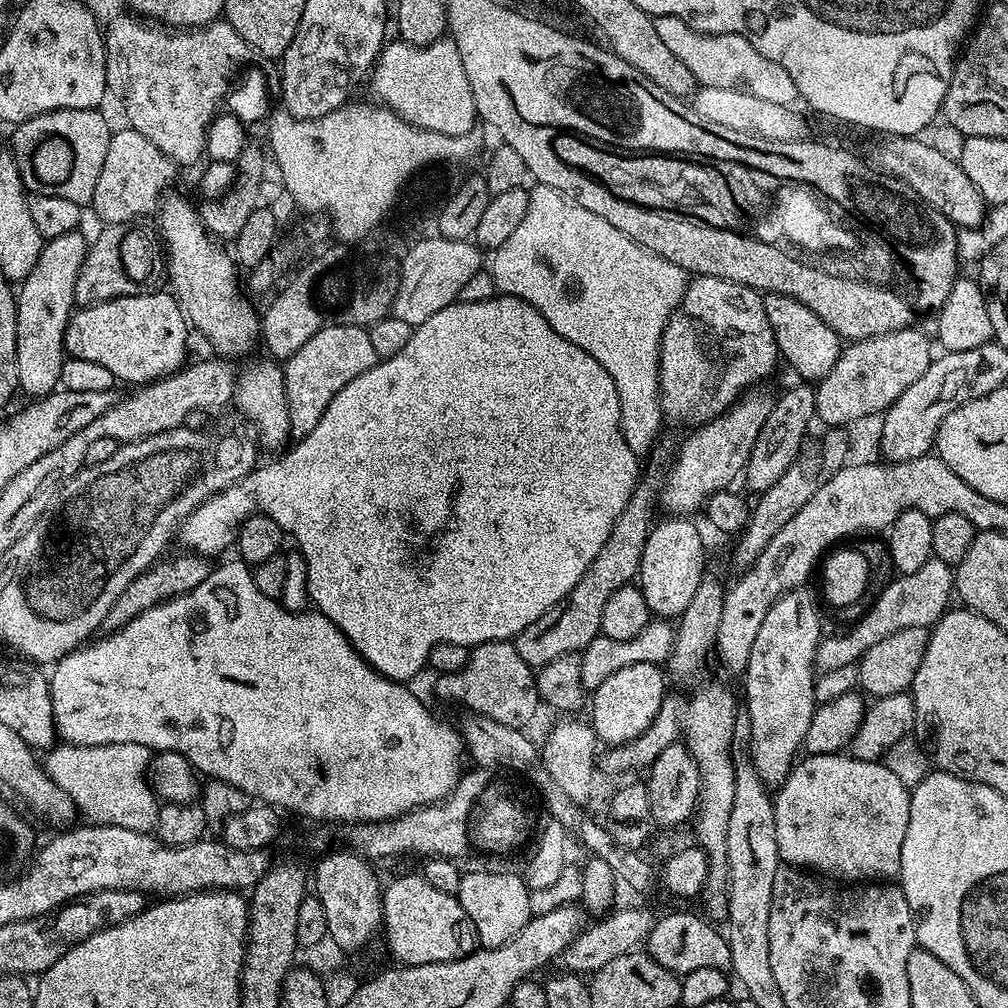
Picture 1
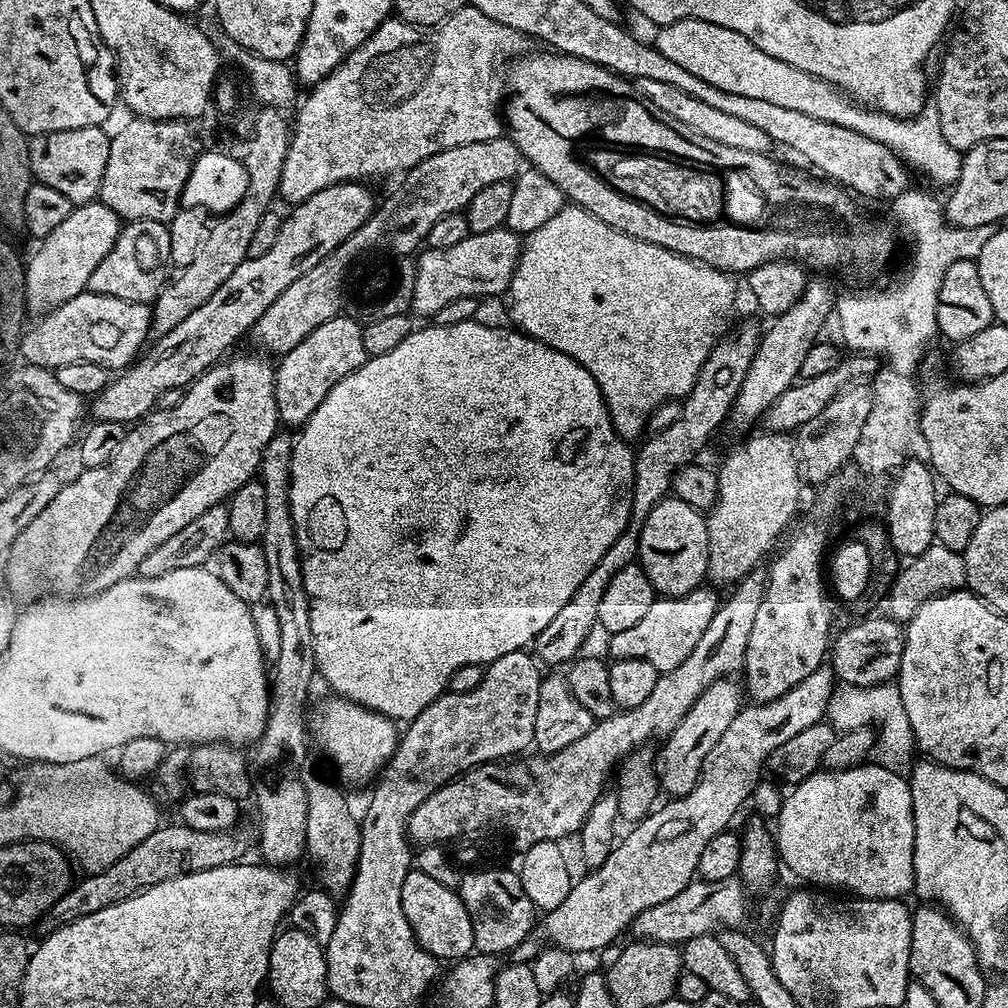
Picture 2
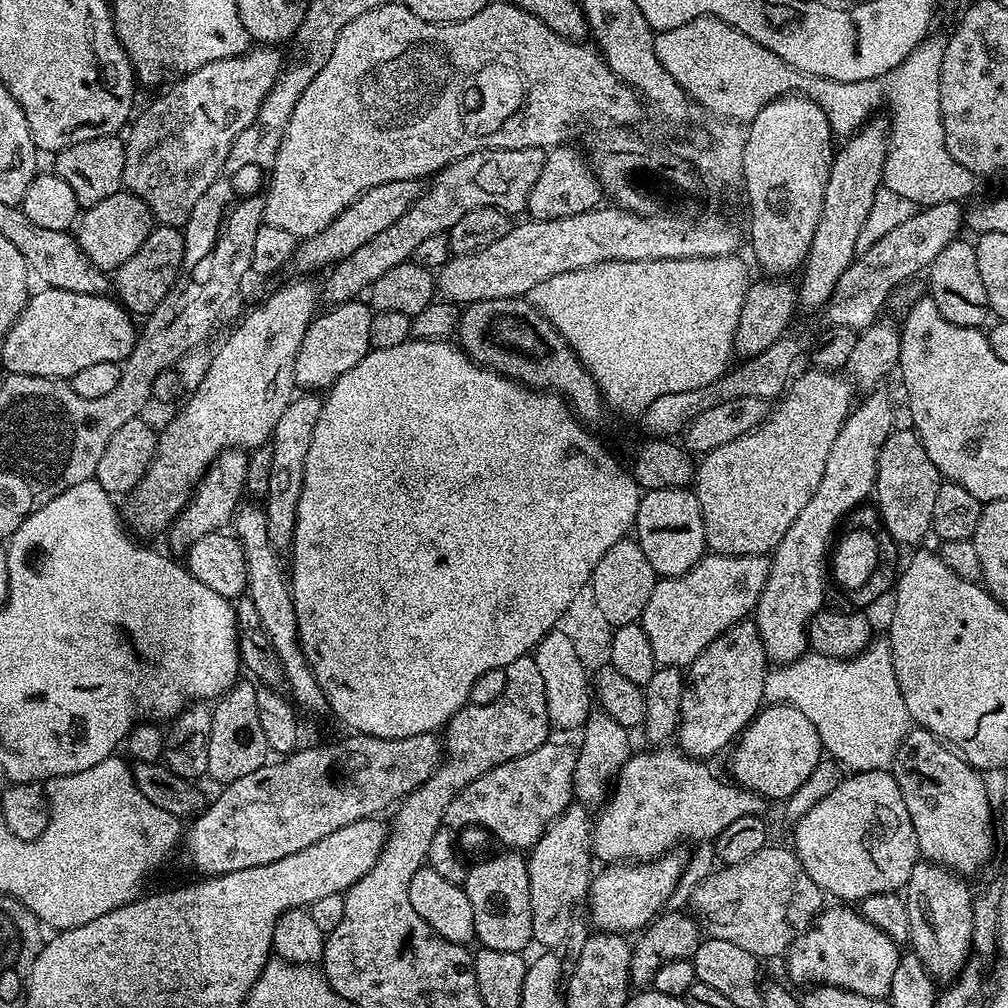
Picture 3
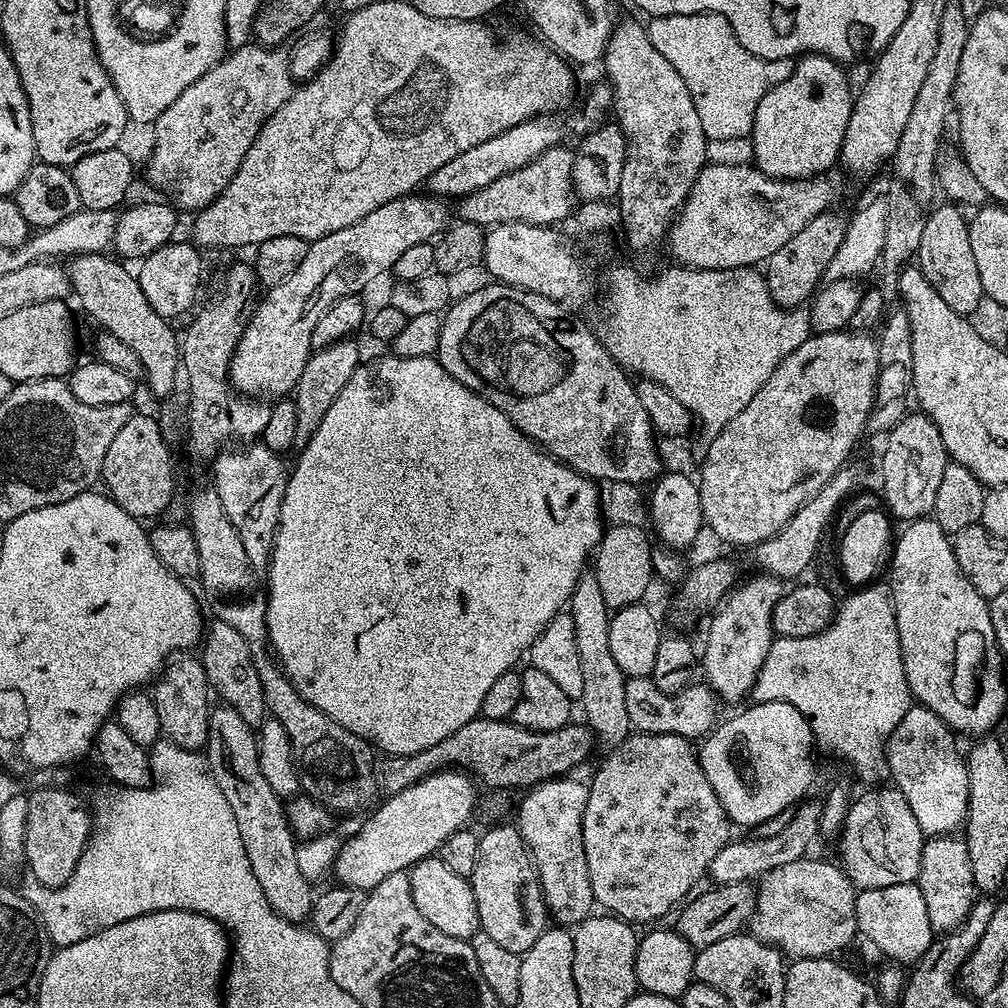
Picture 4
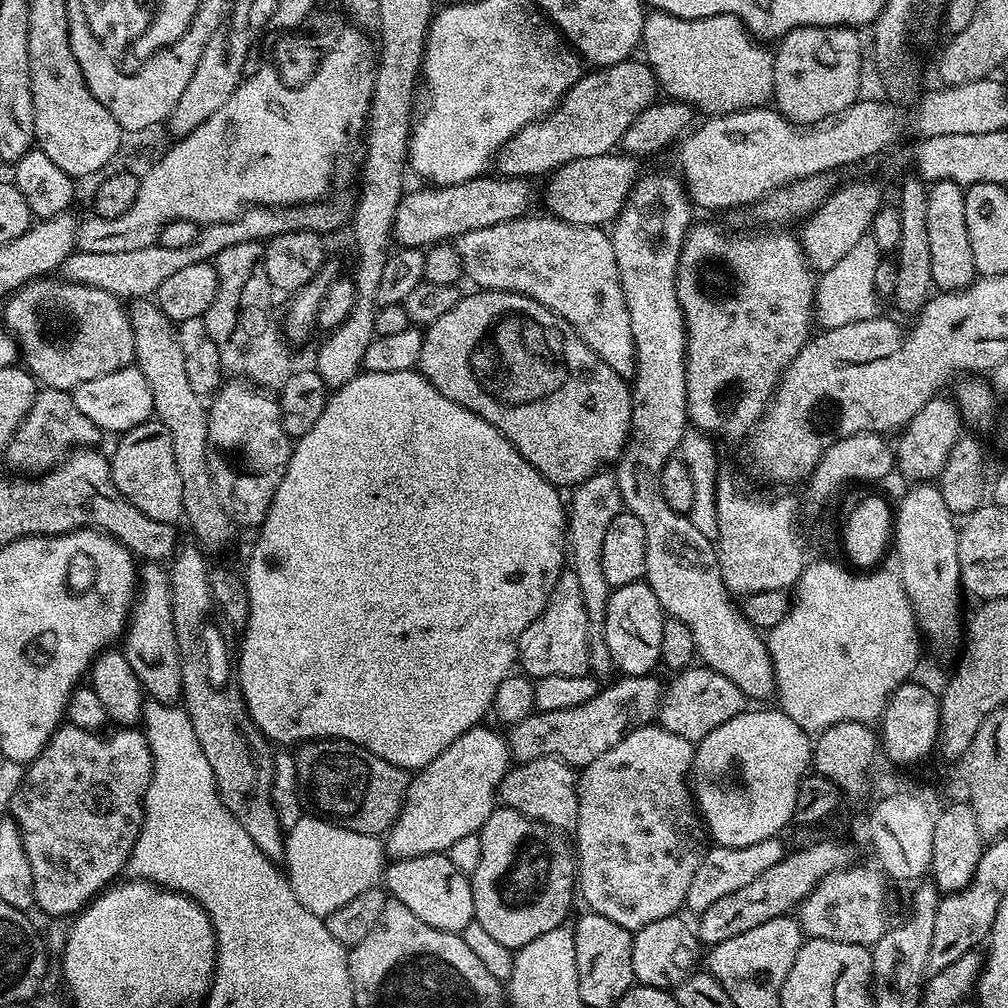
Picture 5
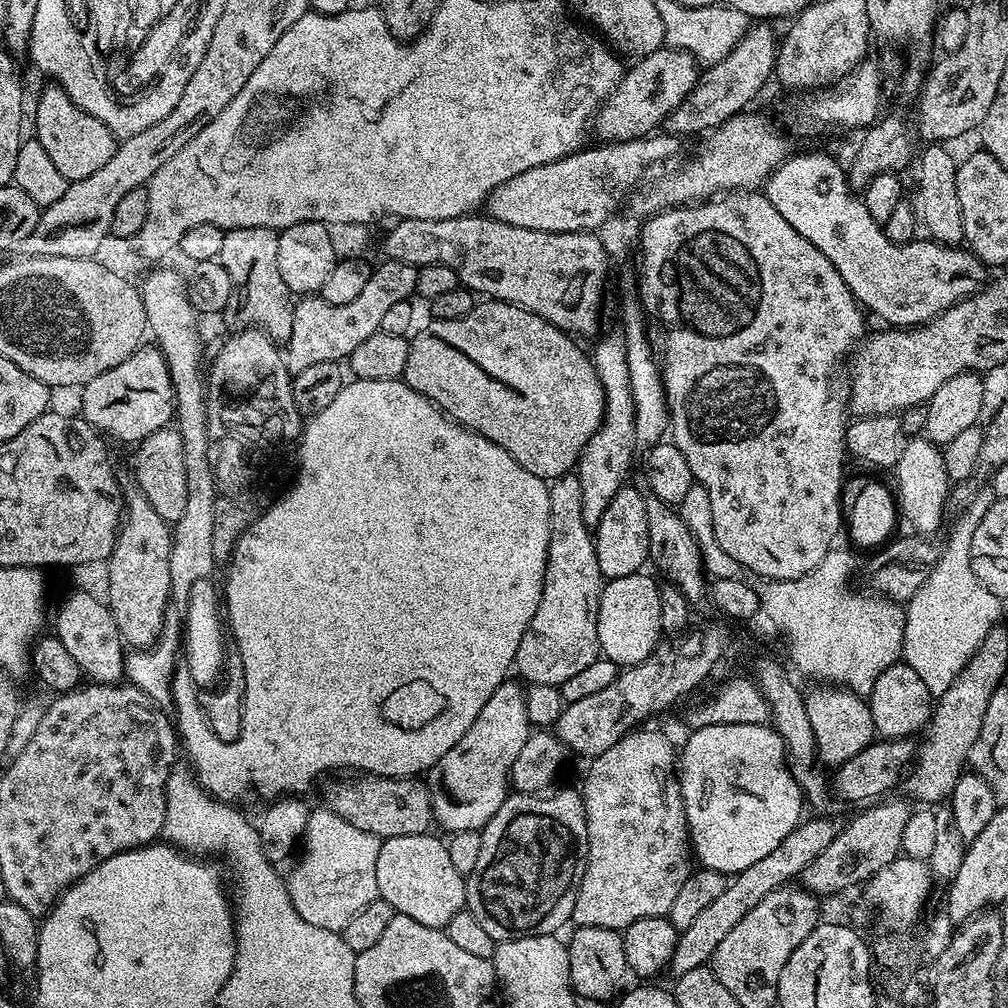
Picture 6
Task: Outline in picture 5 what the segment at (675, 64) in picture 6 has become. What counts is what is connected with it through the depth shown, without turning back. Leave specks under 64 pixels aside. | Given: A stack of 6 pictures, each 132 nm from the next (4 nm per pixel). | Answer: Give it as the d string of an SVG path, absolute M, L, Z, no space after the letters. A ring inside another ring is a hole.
M629 58L590 71L581 75L554 111L522 126L518 134L501 146L494 157L494 168L499 175L544 178L566 162L607 156L621 143L634 118L657 99L656 75L643 59Z

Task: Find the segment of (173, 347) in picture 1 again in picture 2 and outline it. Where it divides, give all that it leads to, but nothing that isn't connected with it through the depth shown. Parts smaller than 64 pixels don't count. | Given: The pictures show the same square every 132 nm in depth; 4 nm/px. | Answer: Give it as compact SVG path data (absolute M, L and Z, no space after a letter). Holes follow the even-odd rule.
M85 290L59 307L58 310L39 317L32 329L23 333L19 355L24 355L29 365L34 368L55 370L64 366L74 366L78 362L94 362L109 370L124 370L144 348L148 340L148 331L154 328L154 312L149 305L123 300L117 296L97 296L95 292Z

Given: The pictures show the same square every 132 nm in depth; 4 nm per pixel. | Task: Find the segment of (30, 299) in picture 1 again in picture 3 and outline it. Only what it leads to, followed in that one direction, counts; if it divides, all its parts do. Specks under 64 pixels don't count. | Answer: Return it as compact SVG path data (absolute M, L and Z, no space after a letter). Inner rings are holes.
M121 190L110 198L91 205L79 217L74 235L90 262L104 273L112 274L122 266L122 262L126 262L126 258L136 253L142 242L146 242L153 227L154 217L146 202L142 202L142 198L138 198L133 192Z

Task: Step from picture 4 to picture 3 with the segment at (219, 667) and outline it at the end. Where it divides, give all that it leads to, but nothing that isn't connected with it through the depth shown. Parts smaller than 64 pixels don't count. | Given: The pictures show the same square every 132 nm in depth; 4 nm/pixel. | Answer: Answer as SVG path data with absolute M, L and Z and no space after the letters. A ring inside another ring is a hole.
M244 678L233 684L229 692L225 692L211 705L212 729L210 730L210 758L208 759L208 776L217 780L217 785L223 786L238 778L246 778L246 774L254 774L269 759L270 749L265 731L258 720L257 685L251 679Z

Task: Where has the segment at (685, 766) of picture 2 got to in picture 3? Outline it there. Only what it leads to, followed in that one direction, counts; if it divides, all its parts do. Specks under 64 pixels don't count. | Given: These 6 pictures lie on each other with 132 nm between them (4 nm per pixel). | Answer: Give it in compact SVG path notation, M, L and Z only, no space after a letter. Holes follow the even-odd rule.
M748 618L729 628L698 654L684 681L678 725L680 751L688 756L709 758L724 747L725 751L735 741L765 703L764 664L764 643L756 633L755 623Z

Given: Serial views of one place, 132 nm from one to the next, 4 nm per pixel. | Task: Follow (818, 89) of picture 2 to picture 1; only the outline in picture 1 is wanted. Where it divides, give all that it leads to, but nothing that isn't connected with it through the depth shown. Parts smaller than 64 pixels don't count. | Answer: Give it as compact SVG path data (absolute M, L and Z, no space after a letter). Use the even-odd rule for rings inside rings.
M657 16L654 19L654 30L658 30L658 39L670 49L694 74L697 85L701 88L706 86L726 86L735 88L737 86L745 92L754 94L769 102L778 102L789 106L797 103L798 97L794 78L786 74L778 62L770 62L744 36L738 34L706 34L694 30L682 18L673 16Z

